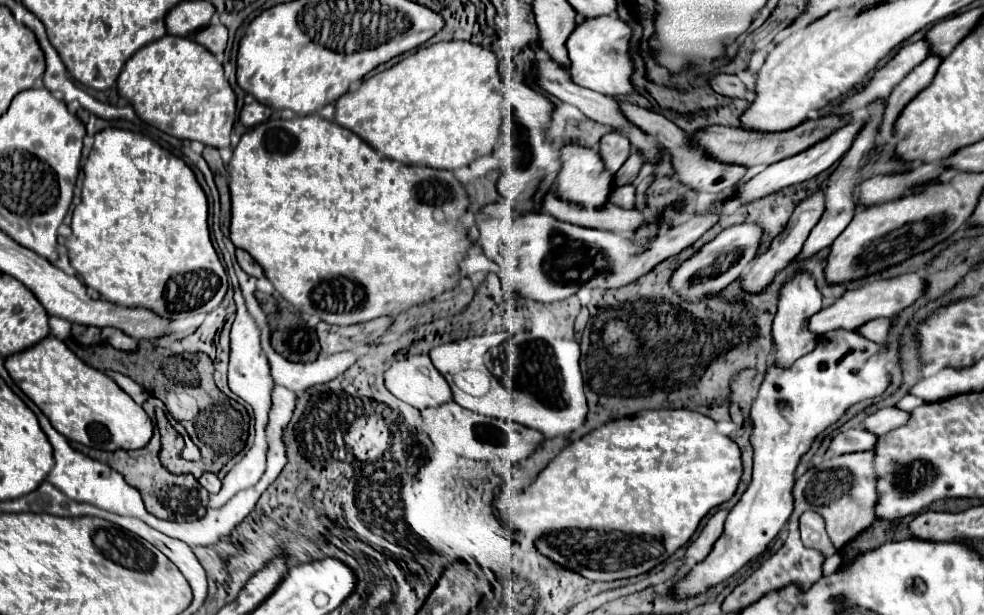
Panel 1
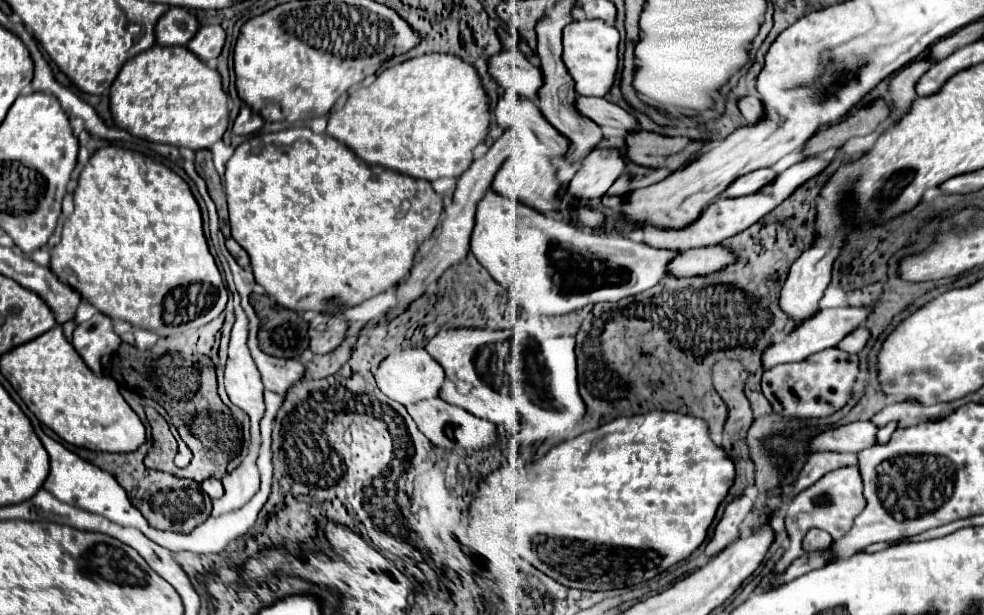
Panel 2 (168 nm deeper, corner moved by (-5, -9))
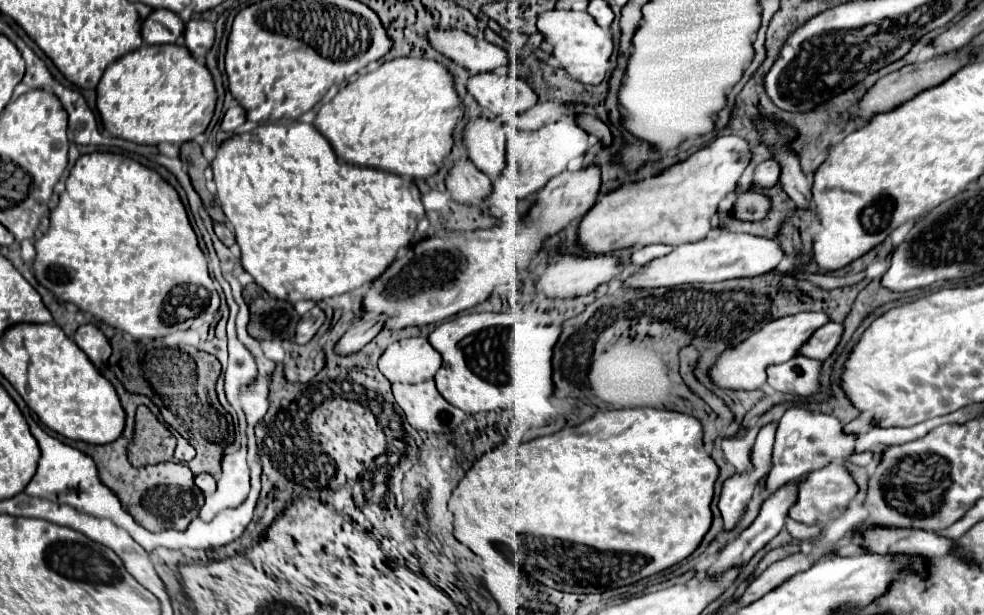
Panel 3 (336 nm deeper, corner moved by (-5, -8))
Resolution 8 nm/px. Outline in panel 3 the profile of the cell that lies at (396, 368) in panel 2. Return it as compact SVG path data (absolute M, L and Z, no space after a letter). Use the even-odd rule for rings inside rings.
M421 336L391 344L379 358L379 370L391 384L421 384L421 380L431 380L439 368L439 352Z

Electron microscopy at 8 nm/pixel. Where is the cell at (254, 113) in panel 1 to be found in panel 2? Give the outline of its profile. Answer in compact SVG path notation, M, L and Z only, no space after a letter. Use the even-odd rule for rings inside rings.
M241 105L241 111L233 123L233 133L235 135L251 135L251 133L259 131L263 123L265 121L257 113L253 113L247 105Z

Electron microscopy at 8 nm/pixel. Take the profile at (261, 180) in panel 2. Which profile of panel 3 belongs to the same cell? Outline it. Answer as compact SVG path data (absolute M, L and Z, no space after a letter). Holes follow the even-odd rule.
M303 122L291 126L261 124L251 132L231 136L219 146L211 168L219 204L241 248L243 268L265 292L293 304L299 300L319 302L371 284L397 260L397 252L413 242L417 224L425 218L425 206L413 180L341 162L325 136Z

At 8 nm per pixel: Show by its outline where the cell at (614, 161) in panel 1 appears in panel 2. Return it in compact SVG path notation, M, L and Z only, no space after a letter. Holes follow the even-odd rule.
M593 149L575 171L567 193L575 199L603 197L625 169L623 153L617 149Z

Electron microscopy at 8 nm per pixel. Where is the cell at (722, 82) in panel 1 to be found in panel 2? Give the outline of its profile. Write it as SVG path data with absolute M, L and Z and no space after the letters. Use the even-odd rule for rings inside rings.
M743 97L743 99L739 99L739 111L743 113L743 117L745 117L751 125L759 123L759 121L765 117L763 103L761 103L761 99L757 99L757 97Z

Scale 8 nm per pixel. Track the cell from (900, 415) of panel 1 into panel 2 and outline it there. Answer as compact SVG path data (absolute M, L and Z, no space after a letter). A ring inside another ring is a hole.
M869 421L825 429L809 441L809 453L821 453L821 451L859 453L875 445L875 435L877 435L877 429Z

